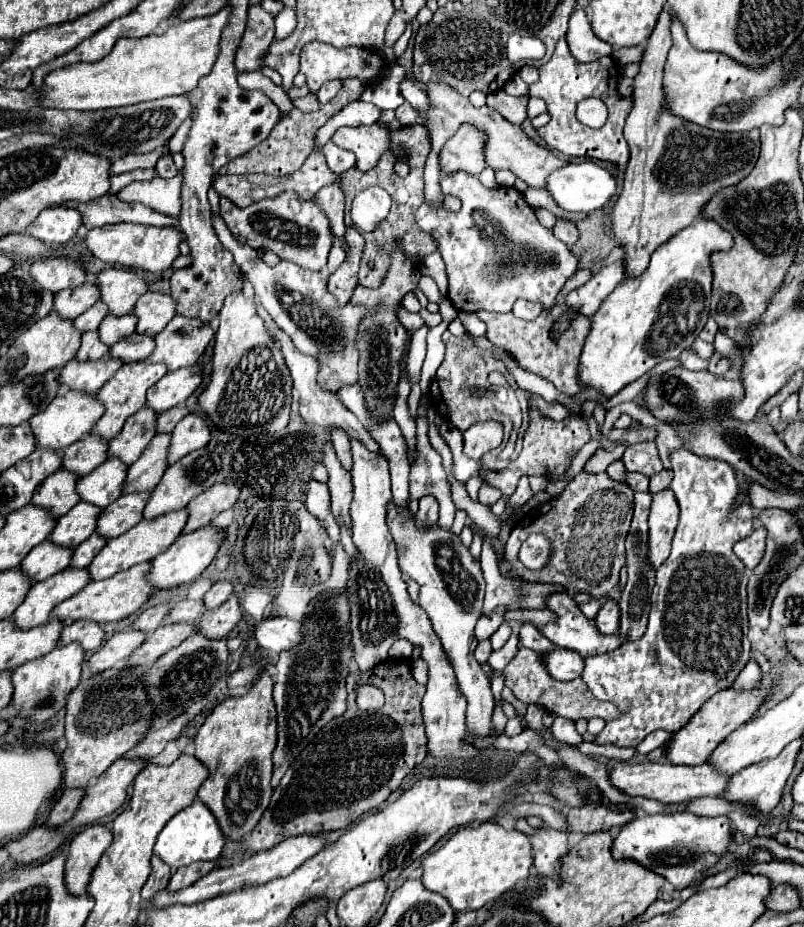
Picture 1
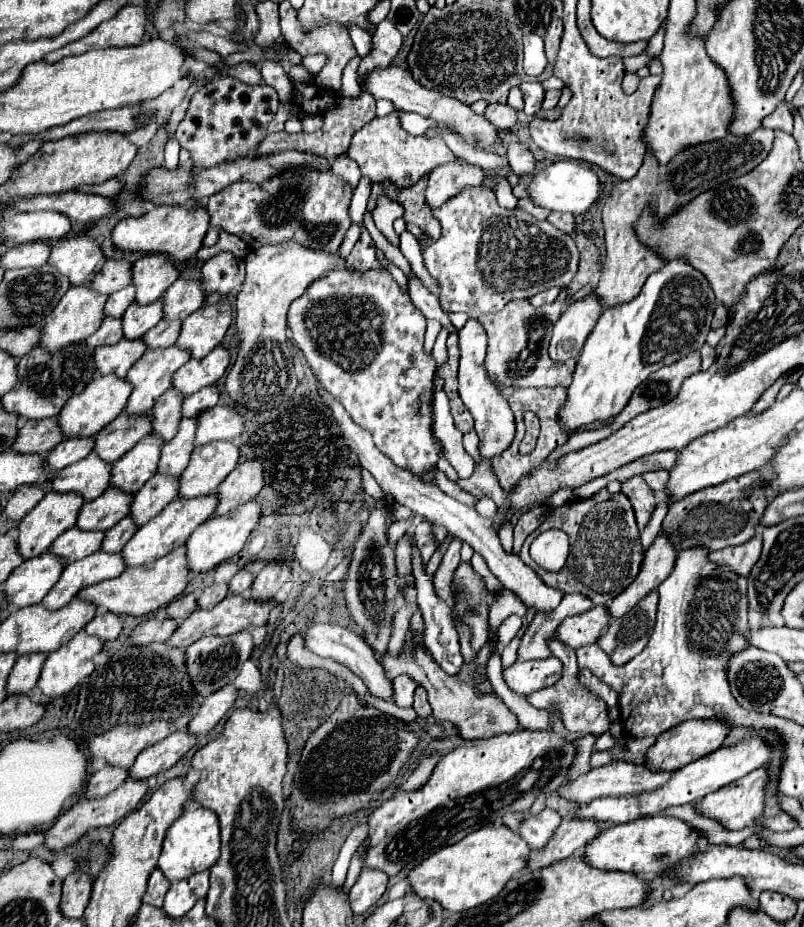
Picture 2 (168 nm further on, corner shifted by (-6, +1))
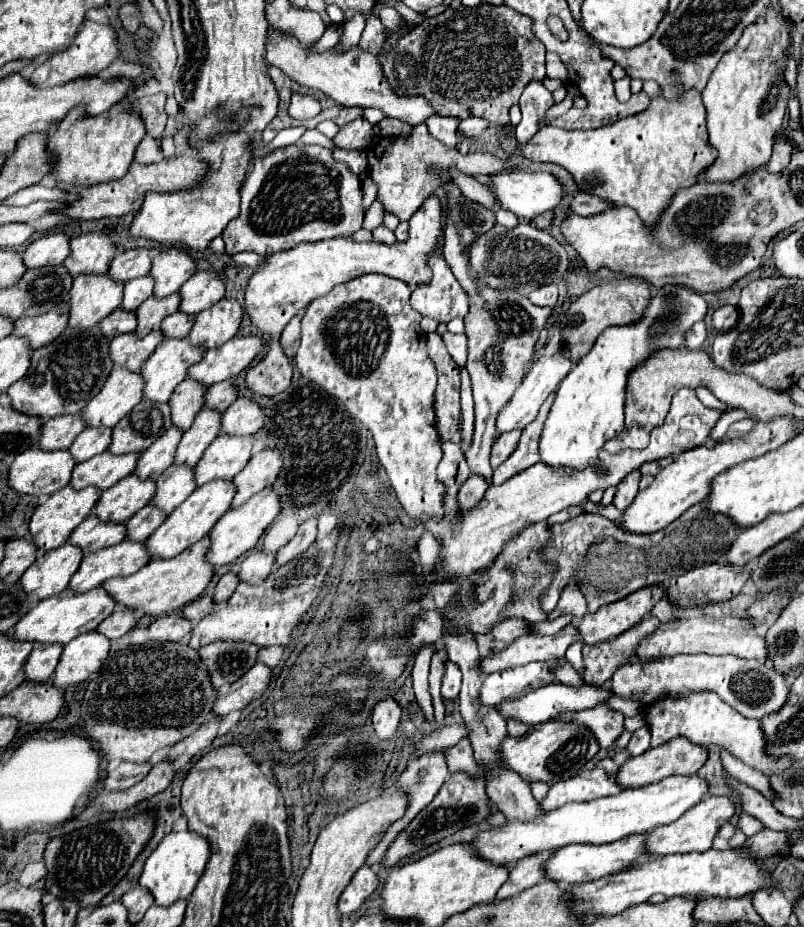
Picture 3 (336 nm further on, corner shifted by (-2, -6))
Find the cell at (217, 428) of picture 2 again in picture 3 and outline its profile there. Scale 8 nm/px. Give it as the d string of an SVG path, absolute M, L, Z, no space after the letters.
M237 399L221 413L221 435L253 435L263 425L263 409L249 399Z

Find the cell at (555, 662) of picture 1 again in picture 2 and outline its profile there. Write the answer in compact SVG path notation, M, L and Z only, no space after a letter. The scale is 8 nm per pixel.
M555 656L547 660L517 660L513 666L503 670L503 680L515 694L529 696L531 692L555 684L561 676L561 668L563 666Z

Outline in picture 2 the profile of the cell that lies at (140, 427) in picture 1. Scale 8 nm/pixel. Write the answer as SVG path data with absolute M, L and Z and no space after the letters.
M169 388L153 408L153 434L163 440L171 440L177 434L181 422L181 404L183 394L175 388Z

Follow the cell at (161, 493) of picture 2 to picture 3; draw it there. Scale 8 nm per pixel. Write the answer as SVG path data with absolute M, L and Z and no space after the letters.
M171 465L167 471L157 479L157 491L149 505L161 509L169 515L177 505L181 505L191 493L195 491L193 469L185 465Z

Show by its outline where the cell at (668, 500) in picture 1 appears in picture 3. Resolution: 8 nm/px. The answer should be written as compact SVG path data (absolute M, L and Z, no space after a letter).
M661 585L645 587L629 595L629 599L621 599L621 603L609 603L609 607L601 607L597 613L587 613L579 625L581 641L595 645L599 641L617 637L641 621L645 615L649 615L663 593L665 591Z

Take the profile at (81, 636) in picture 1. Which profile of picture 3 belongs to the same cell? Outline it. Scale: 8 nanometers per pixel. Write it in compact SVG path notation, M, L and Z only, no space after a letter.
M117 607L107 619L101 621L101 627L97 627L97 631L107 639L119 639L133 627L135 627L133 611L127 607Z

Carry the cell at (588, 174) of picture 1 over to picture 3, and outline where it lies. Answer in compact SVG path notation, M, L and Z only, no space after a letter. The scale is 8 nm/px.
M535 171L535 173L509 173L509 175L495 175L493 177L493 193L497 195L499 203L503 209L515 213L519 219L523 217L525 221L531 221L533 217L545 213L545 211L555 211L563 199L565 199L565 187L563 183L549 171Z

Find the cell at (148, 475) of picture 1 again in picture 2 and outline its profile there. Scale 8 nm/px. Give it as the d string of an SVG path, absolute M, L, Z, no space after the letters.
M183 418L179 432L173 440L169 440L161 452L159 470L173 476L181 476L183 470L189 464L189 456L195 448L195 430L197 430L197 418Z

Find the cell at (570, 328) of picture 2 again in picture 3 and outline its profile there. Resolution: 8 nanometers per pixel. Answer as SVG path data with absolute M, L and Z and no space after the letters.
M563 347L553 355L539 357L531 365L531 369L529 369L527 377L523 379L521 387L515 391L511 403L499 413L499 417L497 417L497 435L505 433L505 431L511 431L511 429L523 429L527 423L531 423L537 417L539 407L543 405L547 395L557 389L557 385L563 381L563 377L569 373L569 369L571 369L571 359L569 359L569 353Z

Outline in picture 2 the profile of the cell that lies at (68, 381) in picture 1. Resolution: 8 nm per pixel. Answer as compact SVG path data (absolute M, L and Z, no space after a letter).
M121 340L119 344L113 346L101 346L95 350L95 360L97 360L97 372L99 374L109 374L117 372L117 376L125 376L129 368L143 356L147 350L143 340Z

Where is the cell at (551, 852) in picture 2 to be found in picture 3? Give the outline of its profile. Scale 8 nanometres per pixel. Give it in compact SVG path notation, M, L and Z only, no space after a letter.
M541 851L541 855L529 855L529 859L515 863L515 867L509 869L509 879L499 889L497 899L513 897L523 889L541 883L541 879L545 879L545 859L549 859L549 855L553 855L553 851Z

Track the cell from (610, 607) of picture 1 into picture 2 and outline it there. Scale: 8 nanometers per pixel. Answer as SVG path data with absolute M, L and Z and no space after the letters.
M591 608L585 614L565 618L551 638L559 640L571 648L579 648L581 644L597 642L597 636L601 636L601 632L605 632L607 624L609 624L607 610Z

